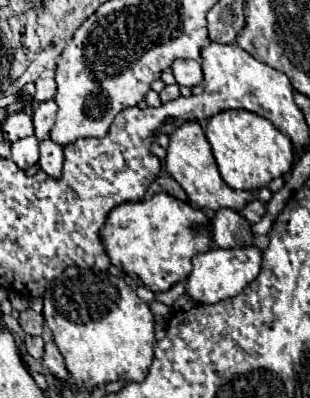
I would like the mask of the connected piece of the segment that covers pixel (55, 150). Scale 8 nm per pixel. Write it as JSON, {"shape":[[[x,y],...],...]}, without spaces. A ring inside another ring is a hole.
{"shape":[[[50,139],[40,141],[40,161],[38,161],[40,171],[58,179],[62,171],[62,161],[64,161],[64,153],[60,145],[52,143]]]}

